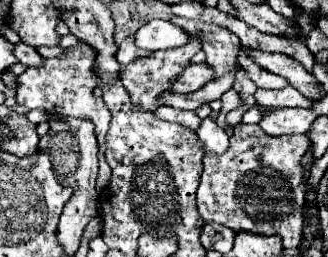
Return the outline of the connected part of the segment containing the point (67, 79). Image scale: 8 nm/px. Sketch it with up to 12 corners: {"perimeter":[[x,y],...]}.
{"perimeter":[[85,41],[27,67],[17,101],[59,117],[89,119],[99,143],[97,185],[107,185],[109,109]]}

